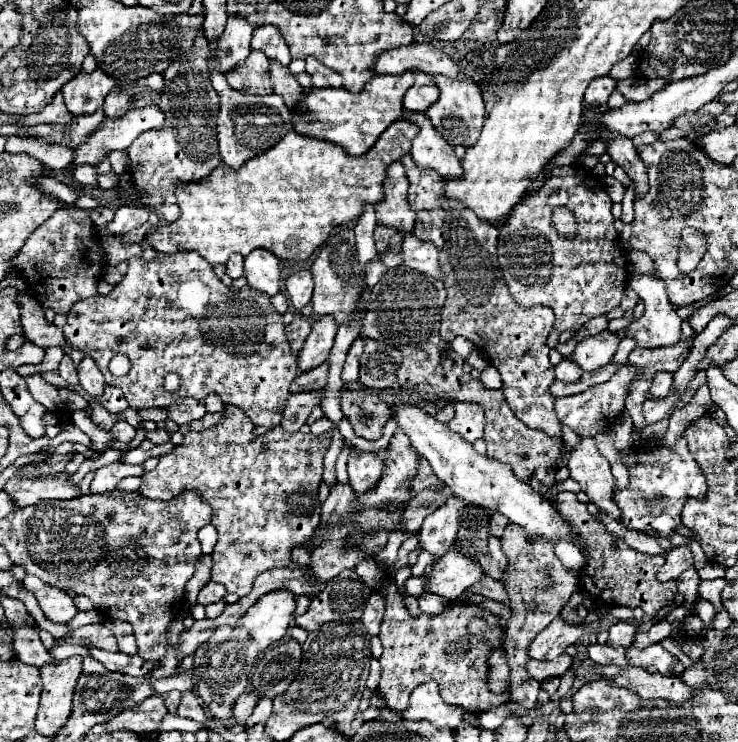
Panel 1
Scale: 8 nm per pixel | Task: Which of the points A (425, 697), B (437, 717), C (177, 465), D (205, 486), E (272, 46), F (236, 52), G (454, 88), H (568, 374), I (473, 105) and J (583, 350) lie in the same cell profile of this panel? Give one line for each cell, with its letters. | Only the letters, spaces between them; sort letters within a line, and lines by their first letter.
A B
C D
E
F
G I
H
J

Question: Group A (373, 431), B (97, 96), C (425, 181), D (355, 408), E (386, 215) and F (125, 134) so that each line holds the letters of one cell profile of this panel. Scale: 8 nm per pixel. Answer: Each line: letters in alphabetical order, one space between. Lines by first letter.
A D
B
C
E
F

